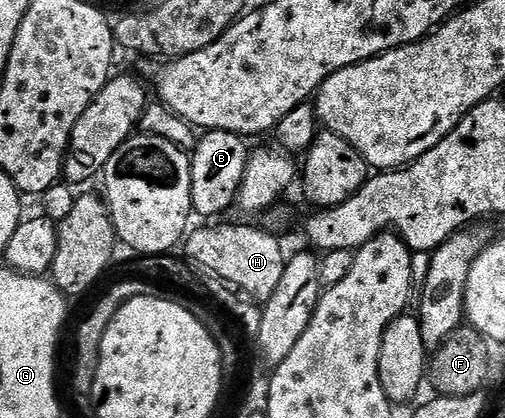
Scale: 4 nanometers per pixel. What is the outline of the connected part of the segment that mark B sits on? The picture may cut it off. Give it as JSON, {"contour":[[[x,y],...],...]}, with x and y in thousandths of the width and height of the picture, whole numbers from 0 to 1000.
{"contour":[[[404,313],[390,330],[388,359],[378,364],[380,421],[380,500],[394,514],[436,514],[451,493],[467,486],[467,464],[483,431],[487,395],[495,368],[485,335],[453,313]]]}

